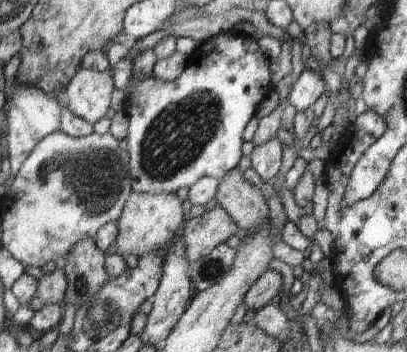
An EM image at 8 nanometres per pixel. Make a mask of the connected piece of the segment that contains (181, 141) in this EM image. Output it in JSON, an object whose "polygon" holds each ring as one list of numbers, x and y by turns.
{"polygon":[[225,32,203,42,179,78,161,82,155,77,133,82,133,64,117,62,113,85,131,86,123,111,128,114,127,150,132,191,175,193,201,178,220,180,239,164,243,132,259,102,273,90,270,61,253,38]]}

